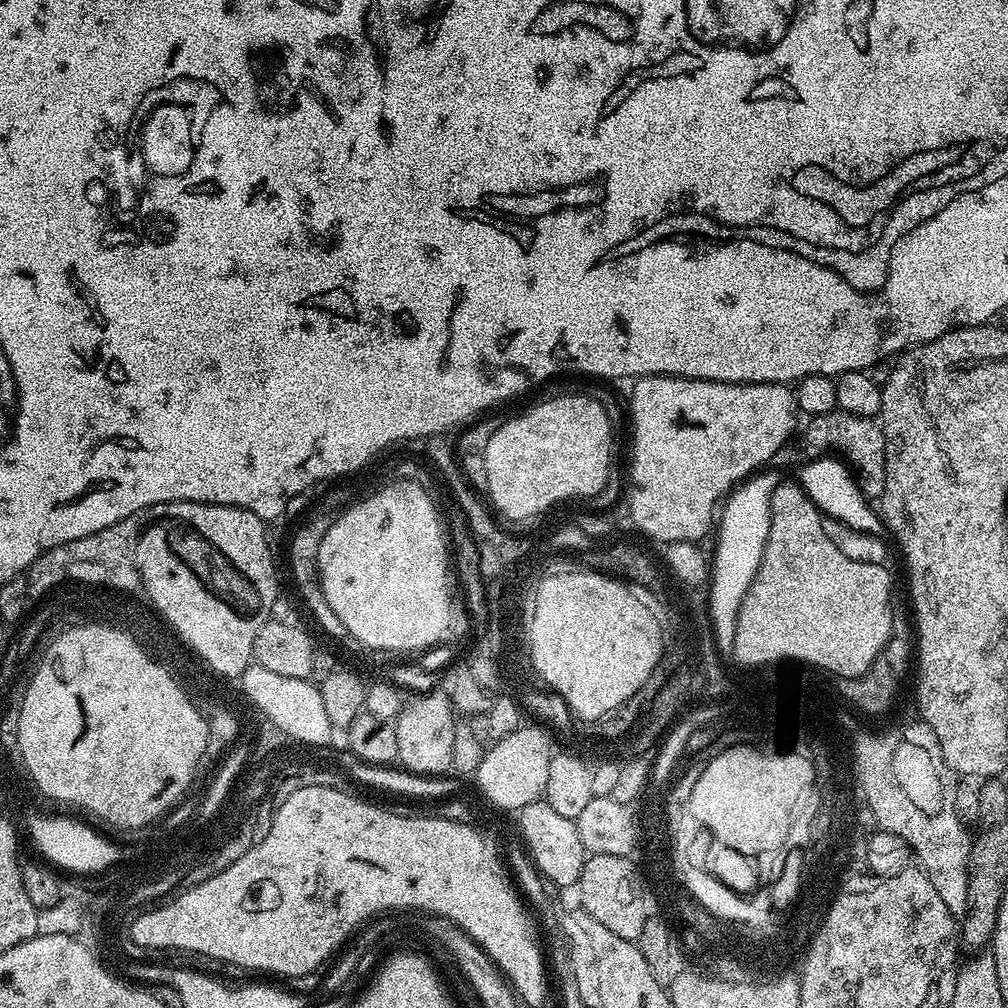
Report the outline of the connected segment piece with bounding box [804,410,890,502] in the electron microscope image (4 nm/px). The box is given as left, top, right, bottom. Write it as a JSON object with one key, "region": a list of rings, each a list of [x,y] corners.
{"region":[[[839,410],[830,414],[818,414],[807,421],[804,428],[805,457],[827,457],[831,454],[851,469],[852,477],[862,495],[872,502],[879,501],[890,479],[888,471],[888,443],[884,431],[873,417],[846,414]]]}

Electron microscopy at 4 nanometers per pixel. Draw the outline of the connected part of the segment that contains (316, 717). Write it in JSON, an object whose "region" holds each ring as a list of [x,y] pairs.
{"region":[[[257,666],[253,672],[247,673],[247,689],[252,700],[256,700],[256,704],[268,712],[270,722],[284,730],[289,741],[314,746],[326,743],[334,735],[330,718],[326,718],[326,706],[322,703],[320,689],[311,679],[286,678],[283,674],[273,674],[271,670],[266,670],[266,666]]]}

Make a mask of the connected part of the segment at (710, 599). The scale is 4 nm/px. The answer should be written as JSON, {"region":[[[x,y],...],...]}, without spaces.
{"region":[[[768,471],[753,474],[733,488],[723,501],[722,511],[718,516],[718,531],[715,533],[716,556],[714,552],[710,560],[710,580],[713,585],[719,586],[722,594],[709,593],[706,599],[707,610],[716,612],[716,632],[720,632],[720,644],[728,644],[736,631],[740,607],[746,598],[746,590],[758,570],[766,538],[770,534],[770,498],[780,478],[779,475]]]}

